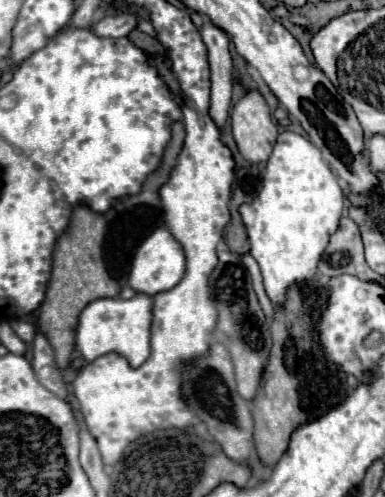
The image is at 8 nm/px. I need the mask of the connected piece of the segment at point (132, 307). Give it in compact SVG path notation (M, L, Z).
M136 294L130 300L120 298L100 298L90 302L78 320L76 328L76 350L80 350L86 362L96 360L108 352L116 352L128 360L132 368L142 366L150 356L150 322L152 306L146 294Z

